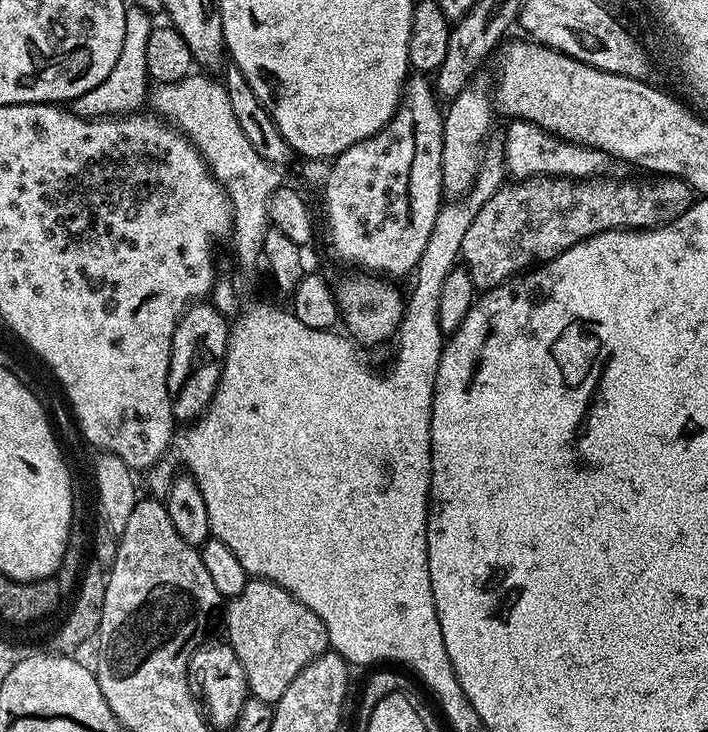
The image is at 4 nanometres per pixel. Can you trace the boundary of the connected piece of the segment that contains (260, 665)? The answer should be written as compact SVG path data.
M249 579L246 590L227 601L223 616L228 627L226 642L238 654L242 670L246 670L249 693L269 702L280 700L286 686L302 674L304 667L330 648L322 618L269 580Z

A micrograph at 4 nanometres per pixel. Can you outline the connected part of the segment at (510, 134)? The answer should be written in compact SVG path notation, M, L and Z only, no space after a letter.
M512 120L504 132L502 143L502 165L505 173L513 181L527 180L529 176L559 176L570 180L604 178L614 165L613 157L607 156L596 148L584 144L572 144L555 136L553 132L542 130L525 120Z

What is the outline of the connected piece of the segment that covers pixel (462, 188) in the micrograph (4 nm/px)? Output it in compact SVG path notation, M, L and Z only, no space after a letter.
M477 74L468 84L449 101L445 109L443 126L442 174L444 193L450 198L459 198L472 188L479 175L484 157L480 144L485 140L492 126L494 100L490 80Z

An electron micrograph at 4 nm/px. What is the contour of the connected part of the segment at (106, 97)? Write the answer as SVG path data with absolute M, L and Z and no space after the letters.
M126 7L126 38L122 38L122 54L118 54L118 62L114 62L114 70L94 86L94 90L86 90L77 100L71 101L71 111L77 116L99 118L102 116L121 117L145 107L150 96L150 77L146 70L146 41L150 38L154 27L153 17L142 7Z

